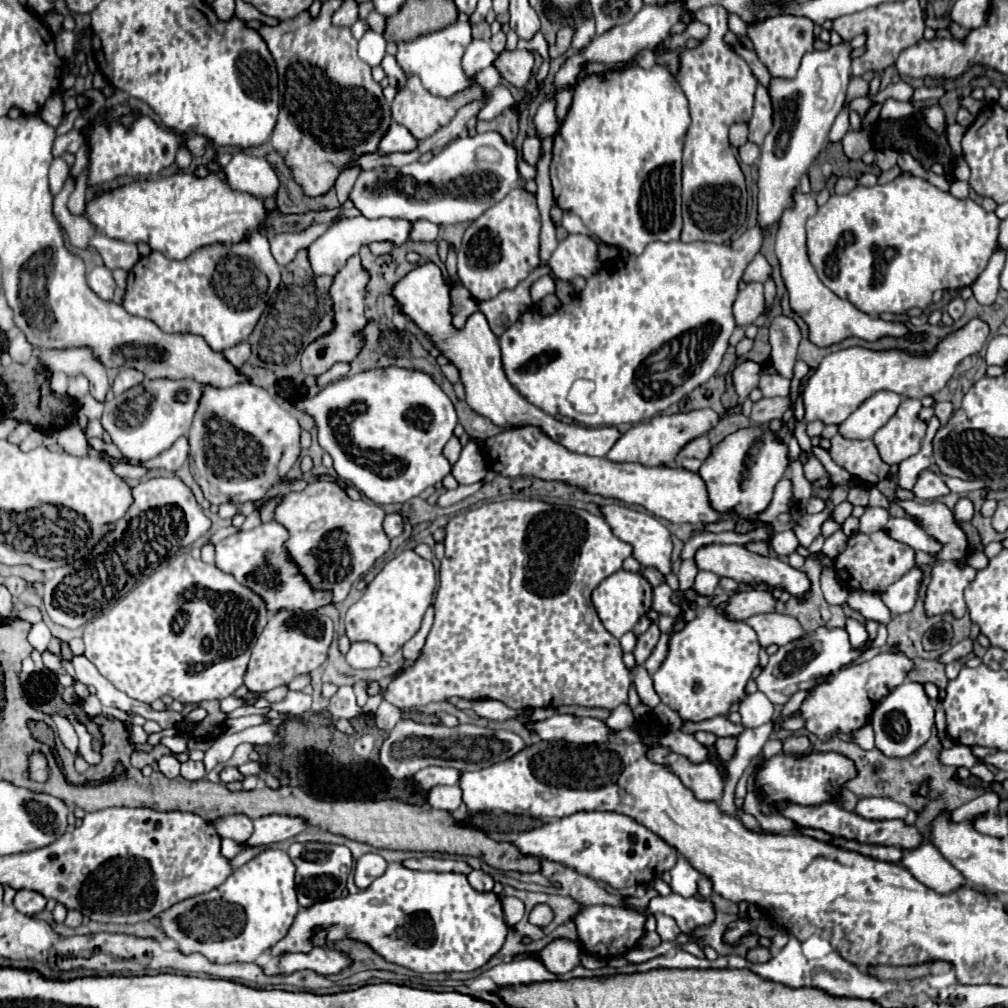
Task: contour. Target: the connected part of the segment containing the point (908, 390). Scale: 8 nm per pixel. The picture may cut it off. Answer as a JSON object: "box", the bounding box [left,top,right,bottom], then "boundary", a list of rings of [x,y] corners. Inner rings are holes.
{"box":[802,318,990,424],"boundary":[[[972,318],[966,326],[950,332],[944,336],[932,354],[910,354],[902,348],[890,350],[870,350],[862,346],[850,346],[846,350],[838,350],[828,354],[820,366],[816,368],[814,376],[808,380],[802,402],[806,408],[804,422],[822,420],[824,424],[840,424],[844,422],[868,396],[880,390],[892,390],[902,398],[918,398],[932,396],[940,392],[948,380],[952,378],[956,366],[972,354],[978,354],[990,334],[990,326],[980,320]]]}

